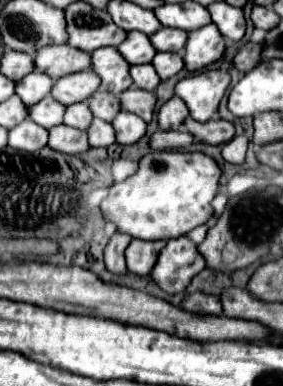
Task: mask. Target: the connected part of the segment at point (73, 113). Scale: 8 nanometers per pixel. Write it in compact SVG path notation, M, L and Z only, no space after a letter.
M74 103L66 107L66 115L64 115L64 123L68 127L76 127L76 129L88 129L92 123L94 115L88 107L88 103Z

